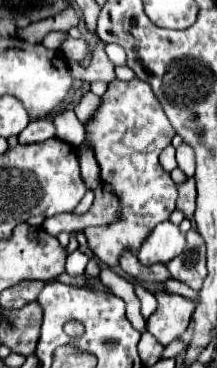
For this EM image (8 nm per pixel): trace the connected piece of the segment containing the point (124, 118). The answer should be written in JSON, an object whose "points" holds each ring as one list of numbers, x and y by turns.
{"points":[[137,78,129,82,115,80,101,96,95,114,85,122,85,140,91,142,91,148,95,150,101,180,111,186,121,206,115,222,85,230,87,246,103,264,115,268,125,252,137,252,147,234,157,224,169,220,169,214,175,210,177,188,173,188,171,176,159,164,161,150,173,140,173,126,147,82]]}

